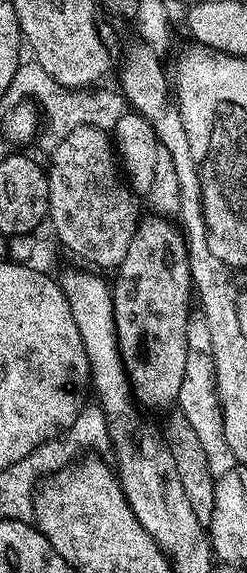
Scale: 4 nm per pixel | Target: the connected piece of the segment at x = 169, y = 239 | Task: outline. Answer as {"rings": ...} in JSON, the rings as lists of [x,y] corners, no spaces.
{"rings":[[[150,215],[145,221],[142,220],[137,226],[137,232],[133,234],[131,243],[125,246],[125,258],[123,263],[116,270],[117,282],[112,282],[111,288],[113,290],[113,318],[117,327],[117,345],[121,348],[121,362],[125,365],[125,374],[129,377],[129,383],[133,390],[133,396],[138,402],[141,401],[149,409],[165,409],[176,406],[177,396],[179,395],[179,387],[183,382],[183,371],[187,362],[188,353],[188,339],[190,337],[189,318],[191,316],[191,309],[189,309],[189,297],[194,296],[195,290],[193,287],[193,280],[191,279],[191,271],[189,270],[189,249],[185,245],[185,234],[176,224],[172,225],[173,221],[166,219],[161,215]]]}

